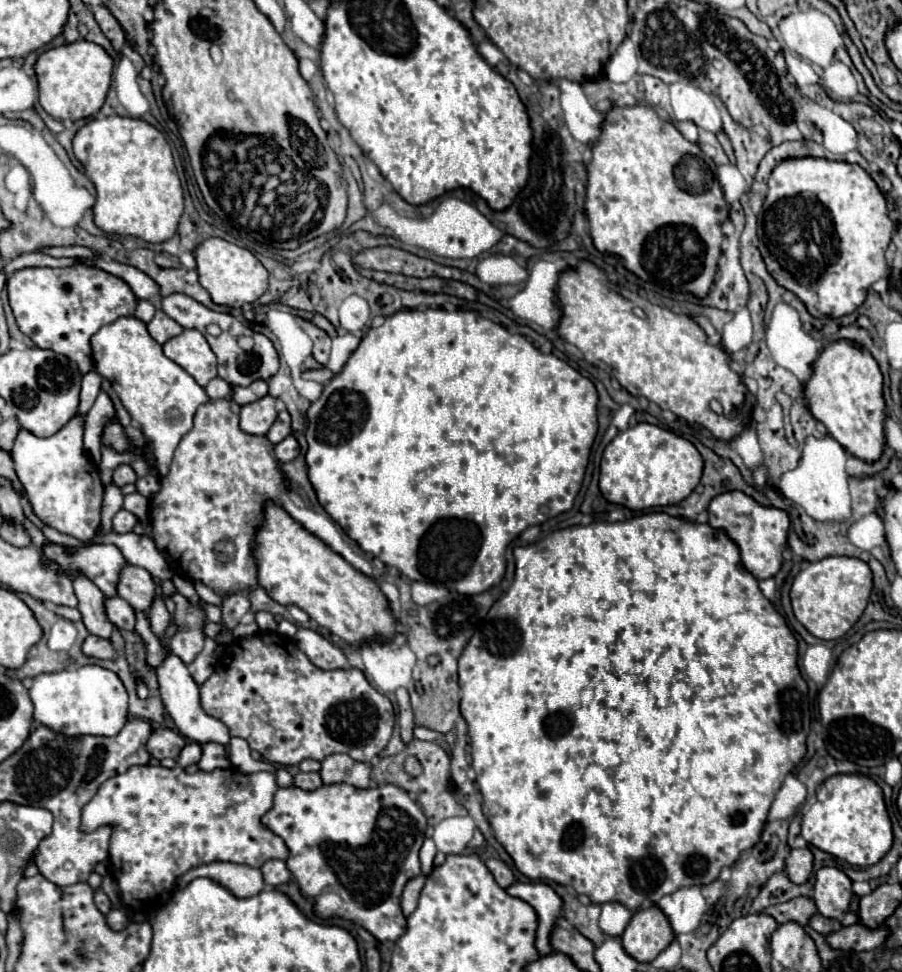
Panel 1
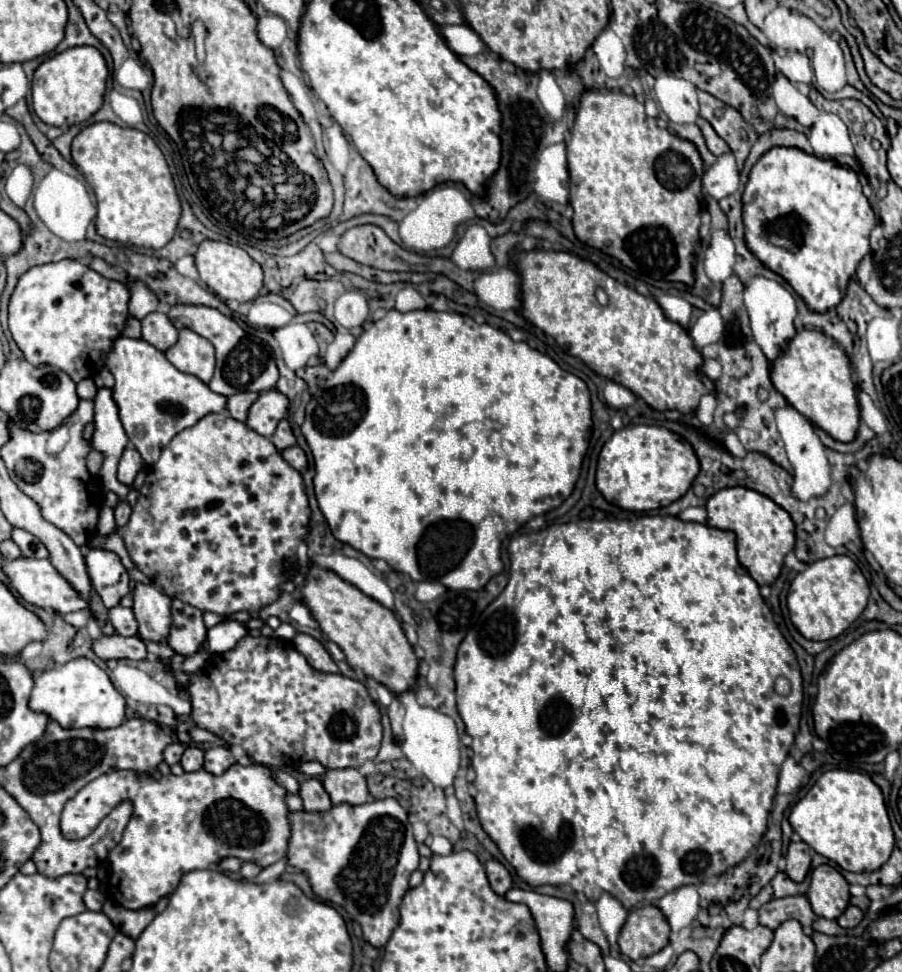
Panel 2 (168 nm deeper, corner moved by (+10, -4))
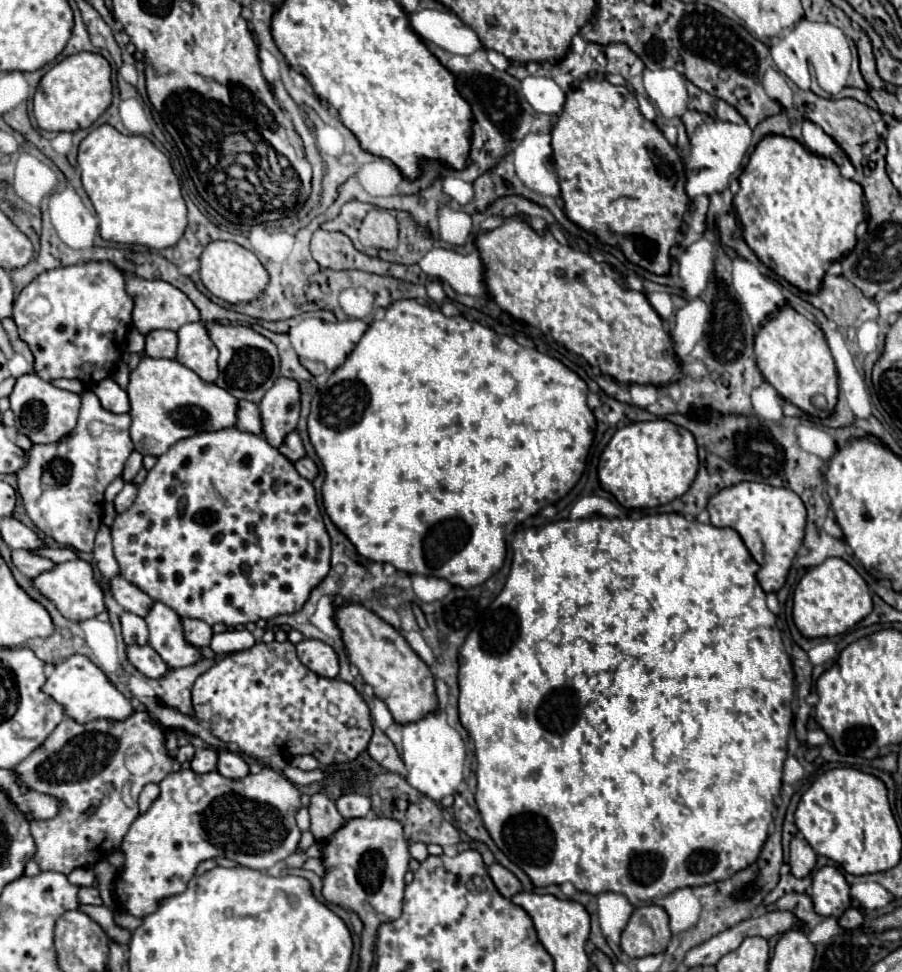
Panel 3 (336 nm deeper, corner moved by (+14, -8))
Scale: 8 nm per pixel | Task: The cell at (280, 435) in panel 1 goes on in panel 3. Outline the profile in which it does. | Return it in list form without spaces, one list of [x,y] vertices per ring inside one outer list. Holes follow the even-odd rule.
[[[291,431],[291,433],[285,437],[285,441],[283,441],[281,447],[279,447],[279,453],[285,455],[289,461],[297,461],[297,459],[305,457],[305,449],[303,449],[303,445],[301,445],[301,439],[299,439],[297,431]]]

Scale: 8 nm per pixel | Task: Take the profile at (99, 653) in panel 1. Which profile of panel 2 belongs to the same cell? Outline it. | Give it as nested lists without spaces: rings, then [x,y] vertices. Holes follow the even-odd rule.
[[[123,635],[103,637],[93,645],[93,651],[105,661],[107,659],[143,661],[147,657],[147,647],[141,637],[123,637]]]

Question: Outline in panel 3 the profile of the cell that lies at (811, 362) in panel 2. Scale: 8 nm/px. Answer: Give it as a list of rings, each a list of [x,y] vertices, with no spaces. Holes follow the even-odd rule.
[[[789,305],[781,307],[755,335],[755,355],[757,367],[763,373],[765,381],[773,385],[785,401],[819,419],[827,419],[835,413],[835,405],[839,399],[837,369],[829,345],[821,333],[821,327],[815,321],[803,317]],[[815,395],[823,395],[827,405],[817,407],[813,403]]]

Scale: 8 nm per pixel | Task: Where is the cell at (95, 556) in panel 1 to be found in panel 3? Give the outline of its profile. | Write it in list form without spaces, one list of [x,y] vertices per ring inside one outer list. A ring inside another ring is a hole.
[[[115,575],[109,581],[109,593],[113,595],[113,599],[129,613],[135,613],[139,617],[145,617],[145,613],[149,611],[149,605],[153,605],[153,599],[141,591],[137,585],[129,583],[125,577]]]

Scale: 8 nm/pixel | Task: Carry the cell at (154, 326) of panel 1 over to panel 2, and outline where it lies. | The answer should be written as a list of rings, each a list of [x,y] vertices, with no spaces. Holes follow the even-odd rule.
[[[149,313],[143,321],[143,341],[151,343],[159,351],[167,351],[177,343],[177,327],[163,313]]]

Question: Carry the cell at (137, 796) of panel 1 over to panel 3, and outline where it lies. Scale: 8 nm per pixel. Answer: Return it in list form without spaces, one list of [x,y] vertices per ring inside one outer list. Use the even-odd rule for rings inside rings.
[[[263,767],[257,775],[249,773],[243,779],[227,779],[221,777],[217,771],[197,775],[187,769],[169,773],[159,783],[159,787],[159,797],[145,813],[141,813],[131,823],[121,845],[125,863],[115,879],[115,895],[119,899],[121,909],[125,909],[129,915],[147,917],[157,911],[163,899],[183,893],[185,885],[195,875],[197,865],[205,859],[227,857],[243,867],[267,871],[275,863],[295,853],[301,835],[295,823],[295,813],[301,807],[299,791],[291,781],[287,781],[279,771],[271,767]]]

